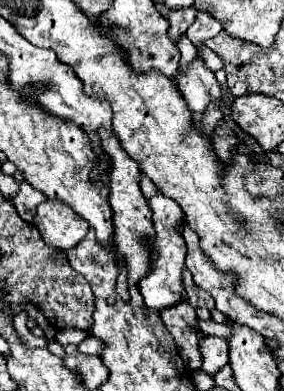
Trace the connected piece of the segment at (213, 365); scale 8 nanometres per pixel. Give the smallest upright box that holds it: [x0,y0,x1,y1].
[199,337,229,375]

